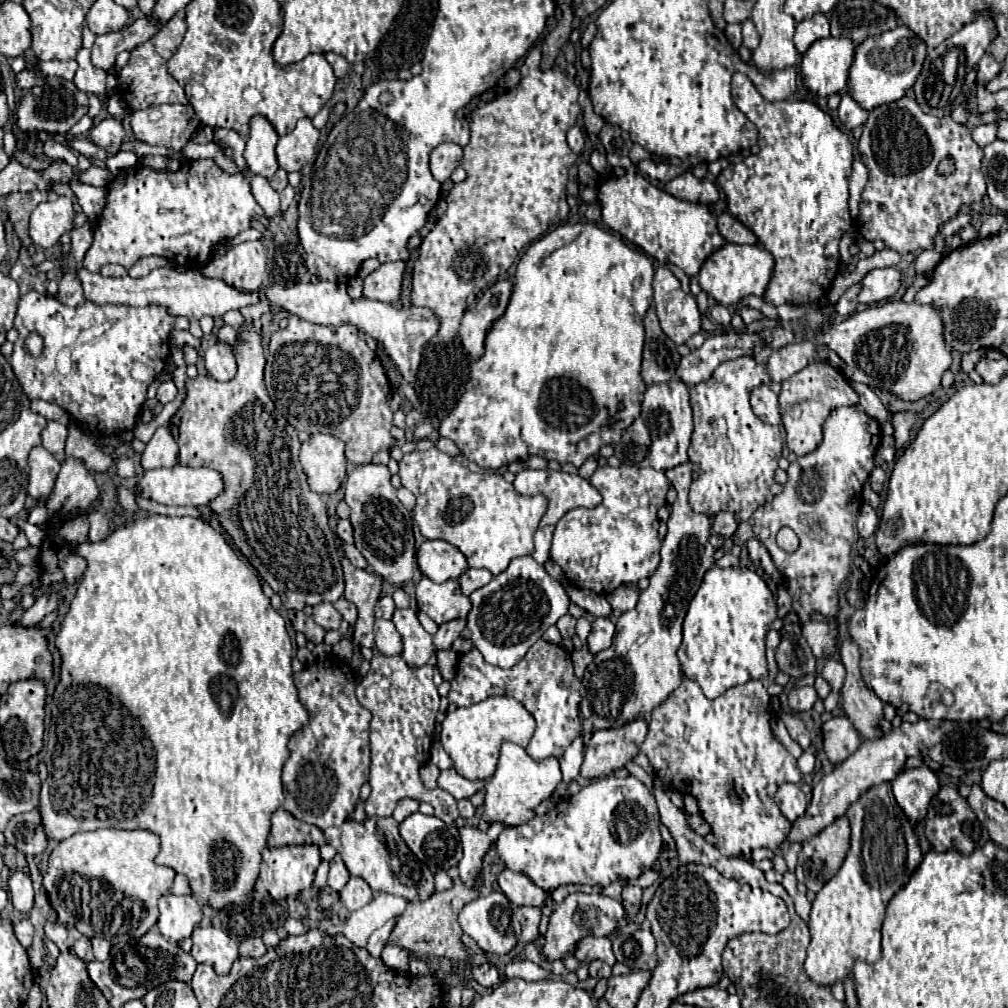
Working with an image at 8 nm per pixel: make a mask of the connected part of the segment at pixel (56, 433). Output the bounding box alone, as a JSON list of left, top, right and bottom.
[41,421,67,461]

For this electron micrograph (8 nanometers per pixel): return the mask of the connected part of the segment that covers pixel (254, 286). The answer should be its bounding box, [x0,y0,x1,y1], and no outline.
[201,241,268,293]

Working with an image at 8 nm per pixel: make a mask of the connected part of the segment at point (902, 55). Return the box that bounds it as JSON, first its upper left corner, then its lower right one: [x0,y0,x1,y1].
[849,25,927,111]

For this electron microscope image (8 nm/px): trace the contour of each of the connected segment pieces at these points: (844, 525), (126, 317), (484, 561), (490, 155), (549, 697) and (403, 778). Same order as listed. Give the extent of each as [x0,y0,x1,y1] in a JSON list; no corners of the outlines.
[[749,403,883,657],[11,291,175,437],[399,449,547,575],[411,47,581,343],[447,639,581,759],[357,655,457,825]]

